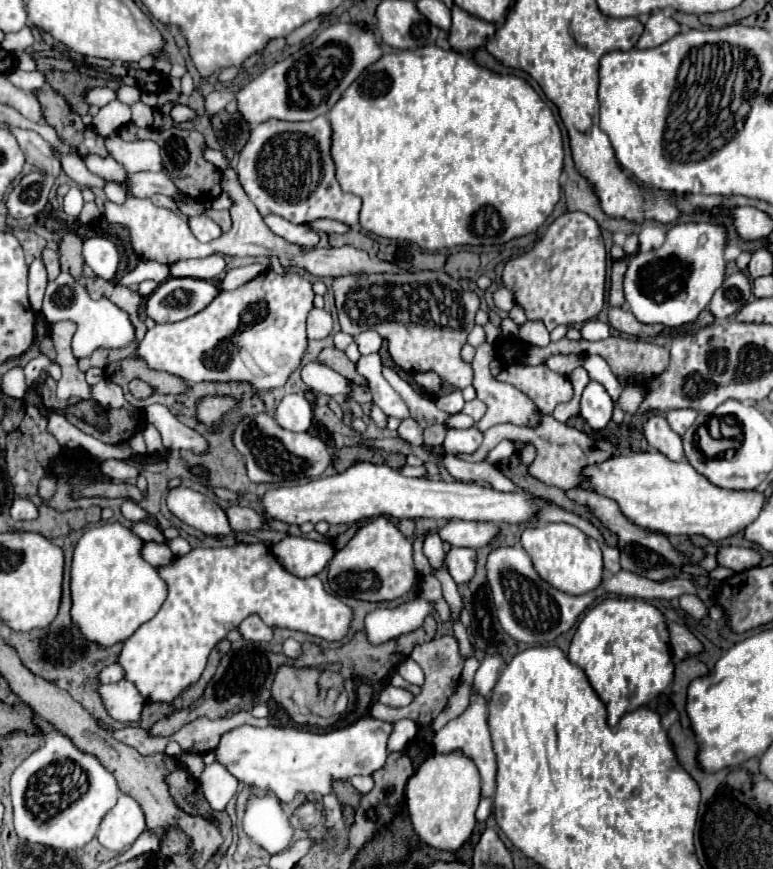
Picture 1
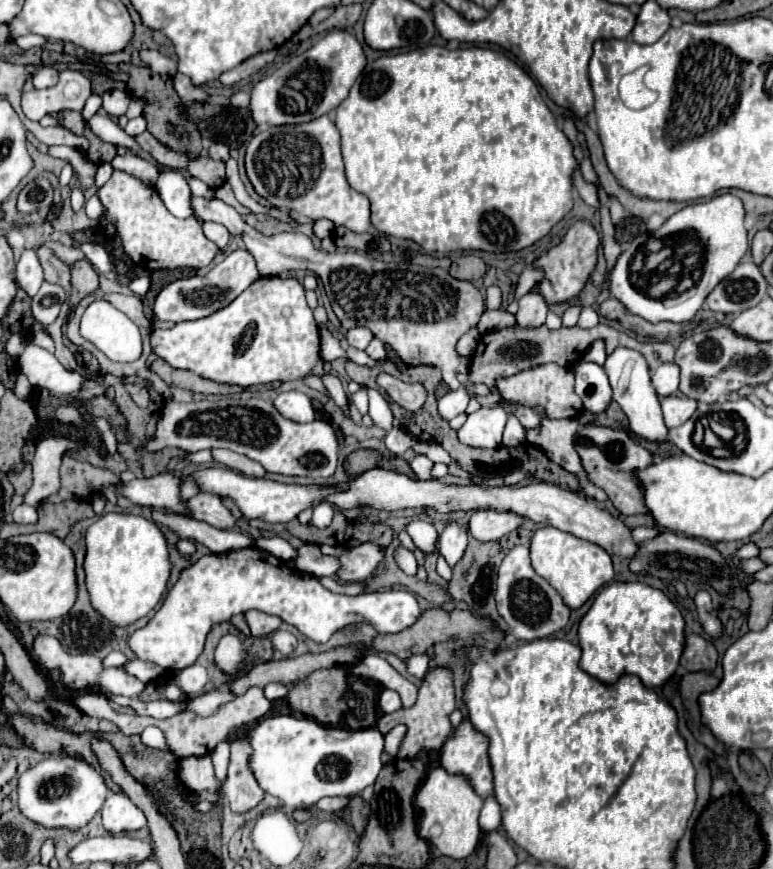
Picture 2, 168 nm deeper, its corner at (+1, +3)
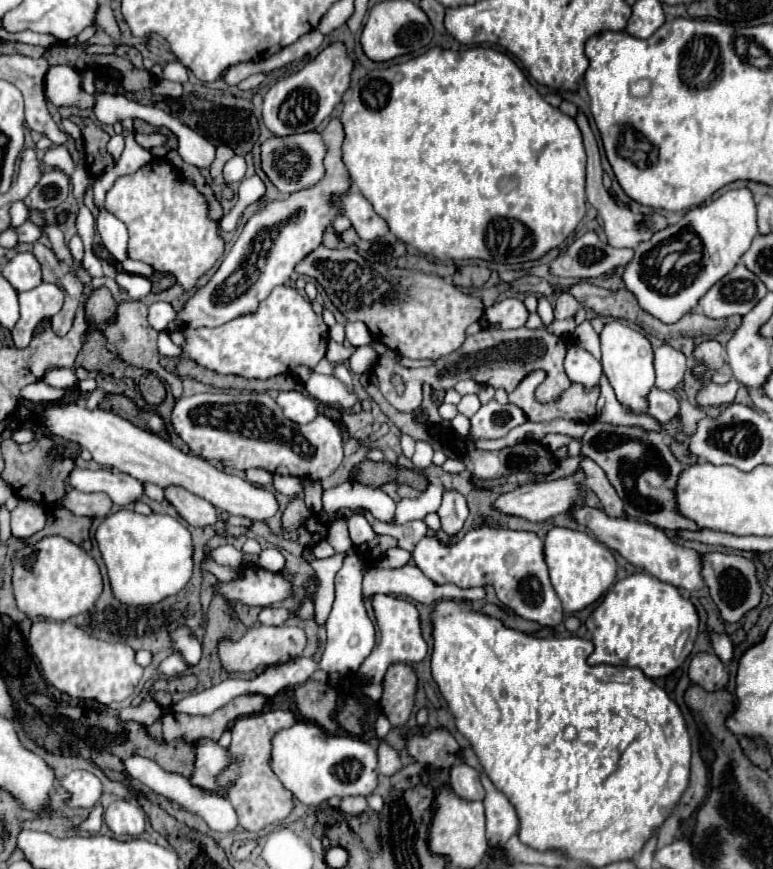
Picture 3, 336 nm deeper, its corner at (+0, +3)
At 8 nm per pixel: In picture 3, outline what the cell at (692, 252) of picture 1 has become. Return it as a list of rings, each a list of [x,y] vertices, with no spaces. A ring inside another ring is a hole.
[[[725,191],[713,203],[705,203],[687,211],[679,223],[657,231],[647,241],[641,241],[635,247],[633,259],[623,267],[621,279],[625,289],[637,297],[639,307],[645,313],[663,323],[677,323],[683,315],[693,311],[699,299],[719,279],[723,279],[723,275],[735,269],[757,233],[755,201],[751,191]],[[671,251],[681,253],[681,257],[667,275],[661,275],[659,265]]]

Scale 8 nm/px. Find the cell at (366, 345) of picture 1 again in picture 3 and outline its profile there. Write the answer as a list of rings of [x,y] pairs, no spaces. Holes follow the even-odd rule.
[[[359,321],[345,325],[345,337],[347,337],[347,341],[349,341],[353,347],[369,345],[369,343],[373,341],[367,325],[365,325],[365,323],[359,323]]]

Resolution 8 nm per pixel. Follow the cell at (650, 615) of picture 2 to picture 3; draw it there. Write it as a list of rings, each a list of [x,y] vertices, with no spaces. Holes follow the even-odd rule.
[[[649,573],[629,575],[617,581],[587,619],[591,641],[595,645],[589,665],[627,665],[641,669],[649,679],[667,677],[679,667],[675,659],[675,641],[683,631],[699,627],[699,617],[689,599],[677,587],[655,579]]]

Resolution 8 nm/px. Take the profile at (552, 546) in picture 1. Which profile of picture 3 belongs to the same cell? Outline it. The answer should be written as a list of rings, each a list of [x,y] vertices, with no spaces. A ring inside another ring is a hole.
[[[553,527],[545,537],[543,553],[545,553],[545,563],[549,567],[551,583],[567,613],[581,611],[587,605],[595,603],[615,583],[617,561],[613,553],[585,531]]]

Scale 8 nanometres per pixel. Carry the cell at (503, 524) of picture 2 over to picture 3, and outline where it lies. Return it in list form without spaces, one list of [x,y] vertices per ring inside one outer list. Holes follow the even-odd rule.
[[[577,471],[577,475],[571,479],[559,479],[559,481],[551,481],[551,483],[525,483],[523,487],[517,487],[509,493],[499,495],[493,503],[493,509],[497,513],[523,517],[527,521],[545,521],[553,515],[567,513],[573,505],[581,503],[581,493],[579,493],[581,485],[583,485],[583,473],[581,471]]]

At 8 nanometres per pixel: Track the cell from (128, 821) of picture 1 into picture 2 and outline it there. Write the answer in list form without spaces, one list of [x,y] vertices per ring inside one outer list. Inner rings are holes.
[[[110,793],[102,807],[102,821],[108,833],[120,835],[146,827],[144,813],[130,801],[126,793]]]

